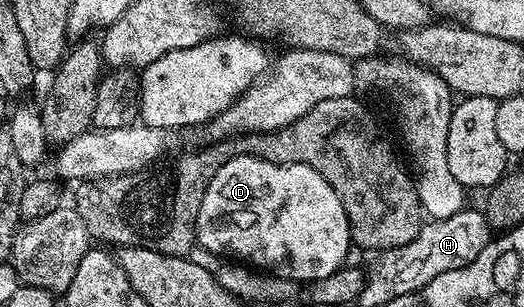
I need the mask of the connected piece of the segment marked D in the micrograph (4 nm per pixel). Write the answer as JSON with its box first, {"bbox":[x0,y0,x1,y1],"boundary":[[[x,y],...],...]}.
{"bbox":[195,156,353,282],"boundary":[[[234,156],[229,162],[225,162],[225,166],[221,166],[221,170],[217,170],[213,182],[209,182],[209,190],[205,190],[205,198],[201,198],[201,210],[197,214],[195,223],[195,243],[200,249],[203,247],[205,251],[212,252],[215,256],[227,256],[223,258],[230,258],[235,262],[246,262],[264,273],[280,276],[282,280],[296,282],[310,282],[327,278],[329,274],[333,274],[334,271],[344,266],[347,251],[352,251],[353,248],[351,223],[345,214],[345,206],[341,206],[341,198],[337,198],[337,190],[333,190],[333,186],[329,186],[329,182],[325,182],[325,178],[321,178],[321,174],[317,174],[317,170],[304,164],[265,162],[256,156]]]}

